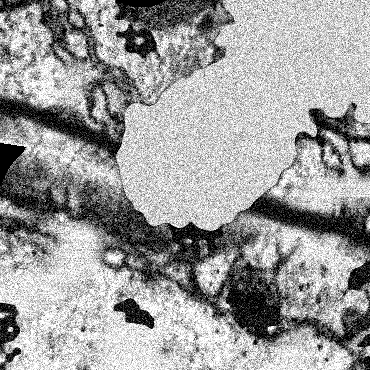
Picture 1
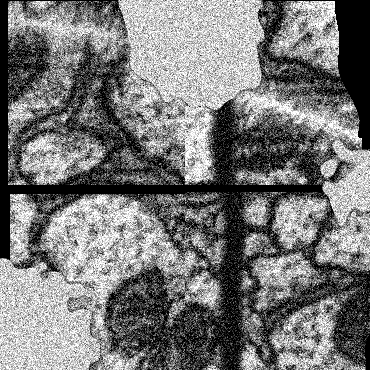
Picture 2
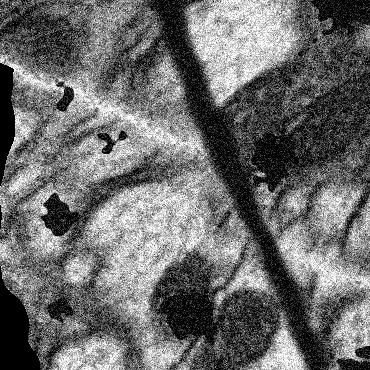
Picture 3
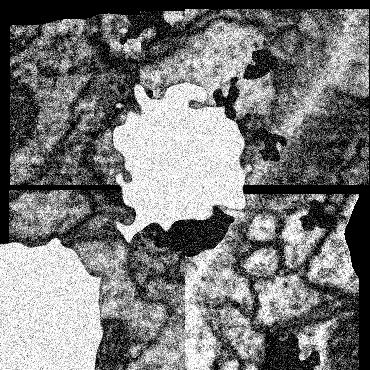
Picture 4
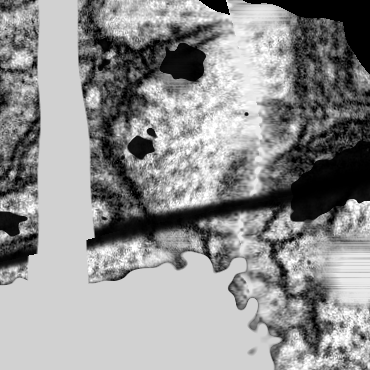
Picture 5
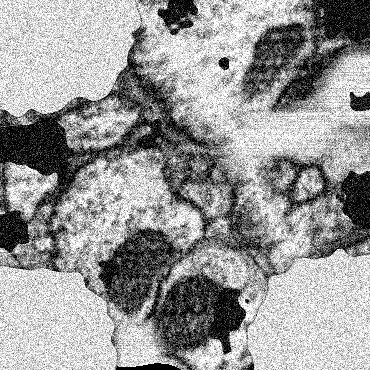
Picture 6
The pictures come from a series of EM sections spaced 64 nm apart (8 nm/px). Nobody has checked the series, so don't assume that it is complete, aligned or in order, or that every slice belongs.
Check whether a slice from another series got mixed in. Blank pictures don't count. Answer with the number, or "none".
1

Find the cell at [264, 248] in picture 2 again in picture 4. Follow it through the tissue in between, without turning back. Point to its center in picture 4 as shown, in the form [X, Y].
[262, 264]

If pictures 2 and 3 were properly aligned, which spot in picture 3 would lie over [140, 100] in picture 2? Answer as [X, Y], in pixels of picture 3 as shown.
[166, 92]

